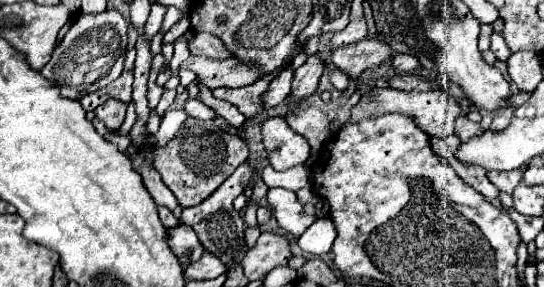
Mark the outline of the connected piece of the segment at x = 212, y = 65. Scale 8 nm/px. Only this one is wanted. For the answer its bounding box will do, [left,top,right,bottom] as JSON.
[181,56,261,90]

